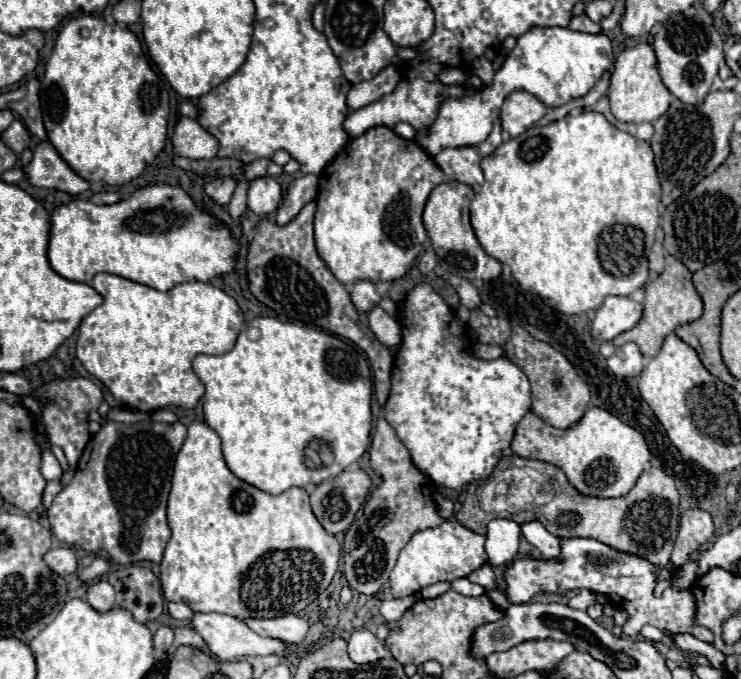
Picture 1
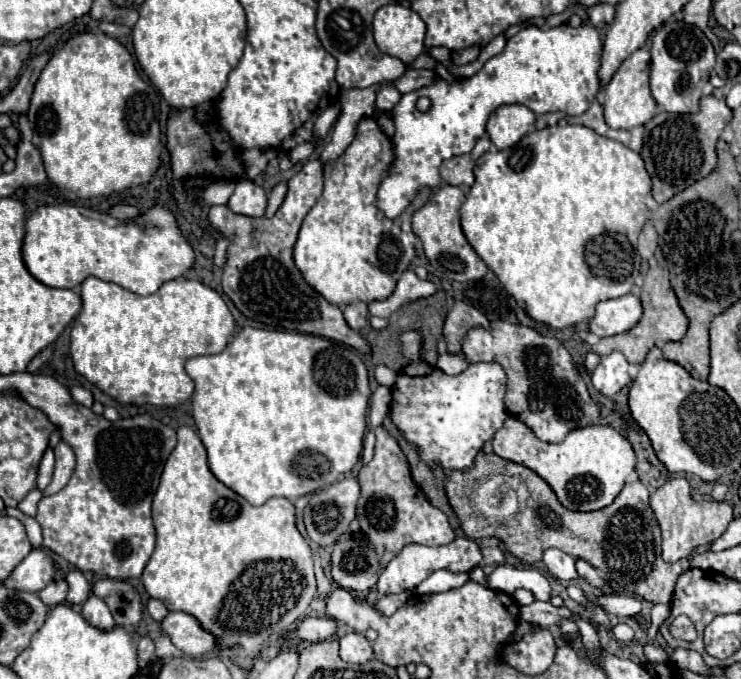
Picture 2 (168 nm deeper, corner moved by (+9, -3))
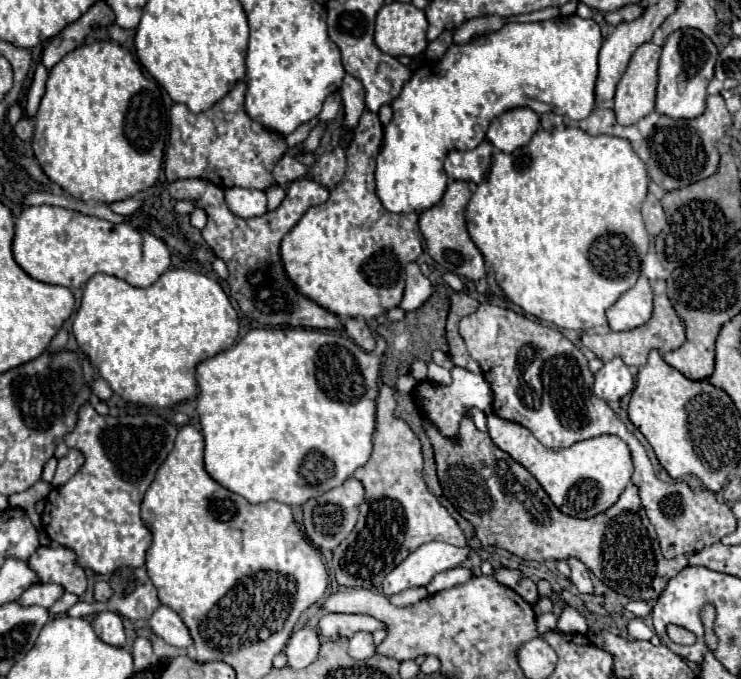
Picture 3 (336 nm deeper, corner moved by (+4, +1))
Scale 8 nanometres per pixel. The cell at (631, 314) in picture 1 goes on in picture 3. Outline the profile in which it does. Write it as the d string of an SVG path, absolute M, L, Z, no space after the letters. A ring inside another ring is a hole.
M640 276L638 282L630 290L626 290L606 312L606 316L612 330L632 330L646 324L652 316L650 280Z

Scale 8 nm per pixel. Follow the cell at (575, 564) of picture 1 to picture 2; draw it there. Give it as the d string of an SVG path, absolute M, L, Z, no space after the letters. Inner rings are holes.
M575 558L575 568L577 568L577 574L579 578L587 580L593 588L599 588L603 594L617 594L617 590L605 580L601 578L599 570L595 566L591 566L587 560L581 560L581 558Z

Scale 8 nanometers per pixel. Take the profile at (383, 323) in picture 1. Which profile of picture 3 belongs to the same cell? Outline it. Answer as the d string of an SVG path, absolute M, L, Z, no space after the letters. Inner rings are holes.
M410 262L406 266L406 292L404 292L404 298L400 302L400 308L402 310L416 310L418 306L422 306L430 294L432 294L432 286L430 286L430 280L420 272L418 264L416 262Z

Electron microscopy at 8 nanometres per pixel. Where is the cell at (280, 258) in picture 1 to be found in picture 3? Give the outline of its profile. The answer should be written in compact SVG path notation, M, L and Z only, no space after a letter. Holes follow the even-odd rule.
M308 178L296 180L290 184L284 202L274 212L266 212L258 218L240 218L232 214L224 202L224 190L214 186L212 182L178 180L172 182L168 190L174 200L192 200L196 208L202 208L208 214L202 236L206 244L214 250L214 254L228 266L228 284L232 288L232 298L238 302L248 318L270 326L288 324L304 328L342 328L338 316L320 308L316 302L308 300L294 288L294 284L284 274L284 266L278 254L280 240L284 238L284 234L288 234L288 230L292 230L302 214L314 204L324 204L328 200L330 192L326 188Z

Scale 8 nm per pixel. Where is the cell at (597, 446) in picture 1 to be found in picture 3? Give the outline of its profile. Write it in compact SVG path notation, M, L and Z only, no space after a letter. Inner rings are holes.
M488 414L488 434L500 450L508 452L540 482L550 502L562 514L572 518L592 518L596 514L606 512L628 486L630 476L634 472L630 450L626 442L616 436L600 436L576 442L570 448L552 450L542 446L530 430L522 428L516 422L502 420L496 414Z

